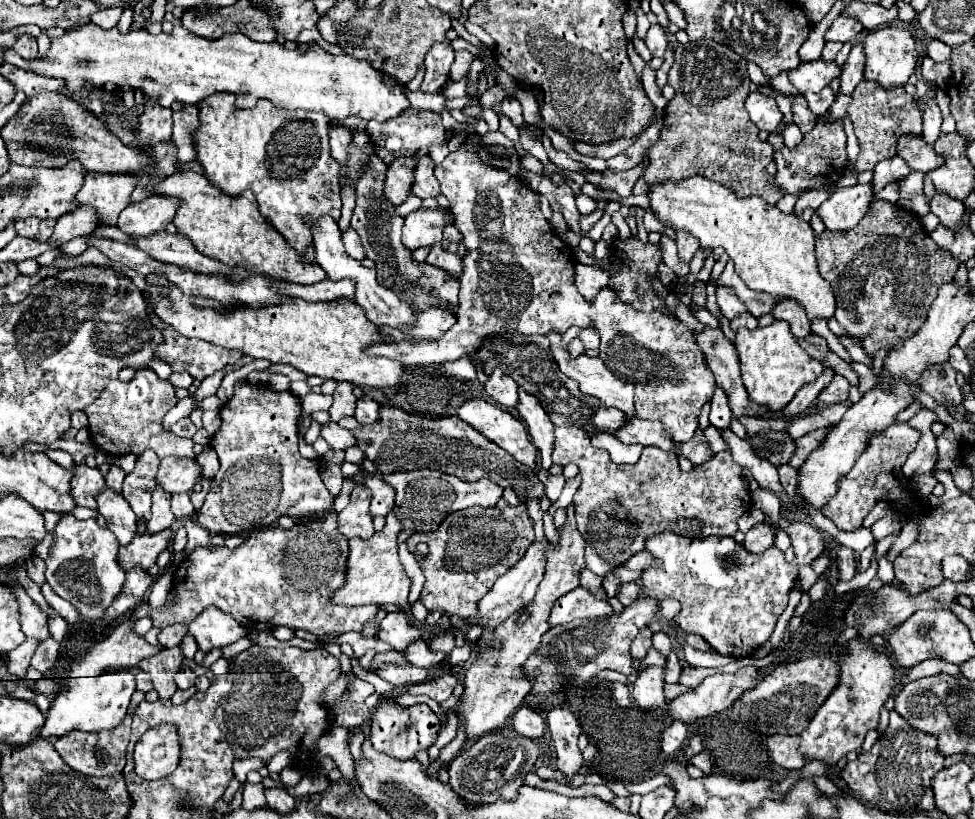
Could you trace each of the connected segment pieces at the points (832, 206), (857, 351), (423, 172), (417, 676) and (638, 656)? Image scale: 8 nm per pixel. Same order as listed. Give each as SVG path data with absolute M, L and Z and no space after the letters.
M856 184L852 188L836 188L836 192L816 210L828 230L850 230L868 212L874 200L872 184Z
M840 338L840 342L846 346L846 350L850 352L850 358L852 358L854 362L862 362L862 364L866 364L868 368L872 368L872 358L866 356L866 352L864 352L862 346L850 344L850 338Z
M422 156L418 160L418 166L416 166L416 182L412 186L412 194L418 196L420 200L426 200L426 198L436 198L438 192L440 192L440 184L438 180L434 178L432 174L434 170L434 162L430 156Z
M384 664L378 672L380 678L384 678L386 682L390 682L396 688L408 686L408 684L418 684L424 682L428 678L428 668L418 668L412 664L406 666L396 666L396 664Z
M644 628L644 632L638 634L638 640L634 640L634 644L632 644L634 662L642 662L650 648L652 648L652 632L648 628Z

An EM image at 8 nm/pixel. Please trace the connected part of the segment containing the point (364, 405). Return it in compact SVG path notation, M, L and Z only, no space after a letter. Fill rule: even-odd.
M360 398L358 400L358 410L356 410L356 420L360 424L374 424L374 422L380 420L378 412L380 412L378 402L374 402L370 398Z

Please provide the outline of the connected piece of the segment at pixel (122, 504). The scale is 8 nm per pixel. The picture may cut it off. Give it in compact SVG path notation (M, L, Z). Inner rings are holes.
M110 488L98 492L96 504L98 504L98 514L106 518L106 524L114 532L120 546L130 544L132 536L136 534L136 516L130 504Z

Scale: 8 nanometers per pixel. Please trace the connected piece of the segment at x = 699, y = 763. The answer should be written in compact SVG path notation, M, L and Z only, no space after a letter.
M702 750L700 754L696 754L696 756L692 758L692 764L694 764L696 768L700 768L704 774L710 774L710 772L712 772L712 768L714 768L712 758L710 758L710 754L708 754L706 750Z

